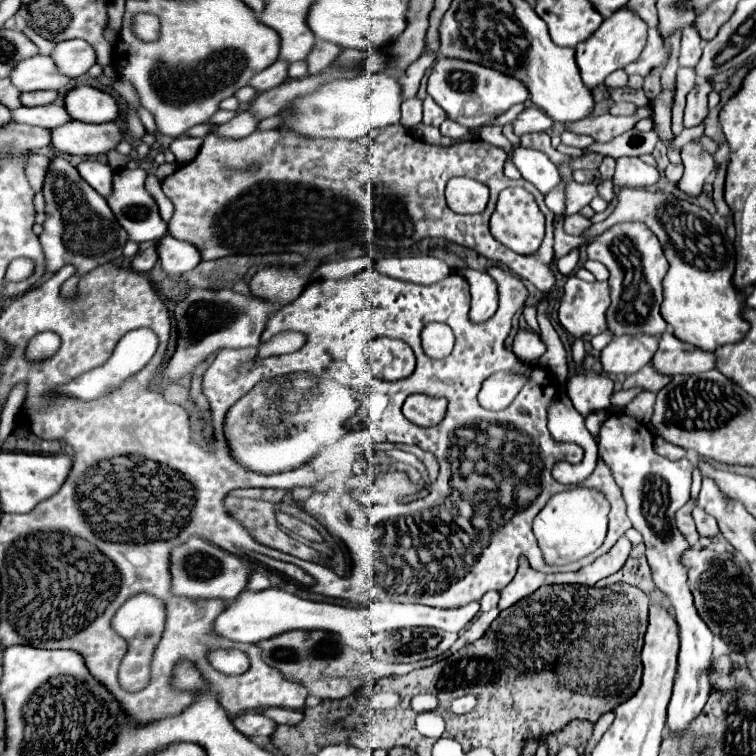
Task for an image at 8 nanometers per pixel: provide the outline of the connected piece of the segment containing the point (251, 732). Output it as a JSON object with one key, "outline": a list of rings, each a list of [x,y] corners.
{"outline":[[[244,712],[244,714],[236,716],[232,720],[232,724],[240,734],[244,734],[248,738],[252,738],[252,736],[272,736],[272,732],[278,726],[274,720],[266,718],[262,712]]]}

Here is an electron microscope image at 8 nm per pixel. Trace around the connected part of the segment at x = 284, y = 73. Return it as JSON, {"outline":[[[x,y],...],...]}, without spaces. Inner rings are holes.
{"outline":[[[278,58],[272,66],[268,66],[262,72],[258,72],[250,80],[250,86],[254,86],[258,92],[264,92],[264,90],[270,90],[270,88],[282,84],[286,78],[288,78],[288,62],[284,62],[284,60]]]}

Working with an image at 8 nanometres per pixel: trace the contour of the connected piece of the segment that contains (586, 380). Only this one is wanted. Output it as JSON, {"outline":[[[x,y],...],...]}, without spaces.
{"outline":[[[576,370],[568,382],[568,396],[574,408],[588,416],[600,408],[610,408],[610,396],[614,394],[614,382],[600,372],[594,370]]]}

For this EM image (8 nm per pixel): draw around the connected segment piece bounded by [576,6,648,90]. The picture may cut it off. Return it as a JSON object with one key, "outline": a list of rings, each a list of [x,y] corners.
{"outline":[[[628,6],[616,10],[610,18],[602,22],[596,34],[592,34],[588,40],[576,46],[576,62],[578,62],[584,84],[592,90],[594,86],[602,84],[610,72],[624,68],[632,60],[636,60],[636,56],[640,56],[646,44],[646,36],[648,36],[648,24],[638,14],[634,14]]]}

